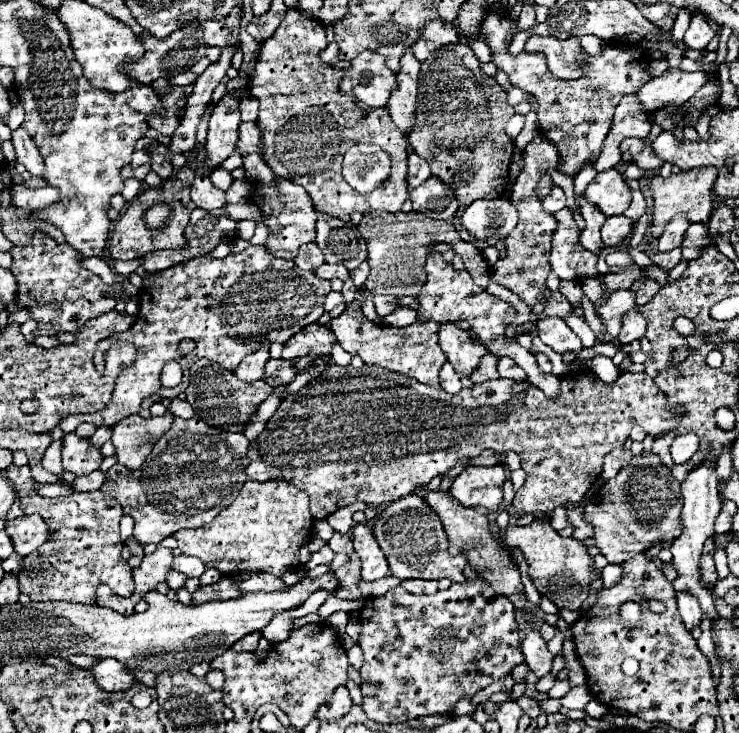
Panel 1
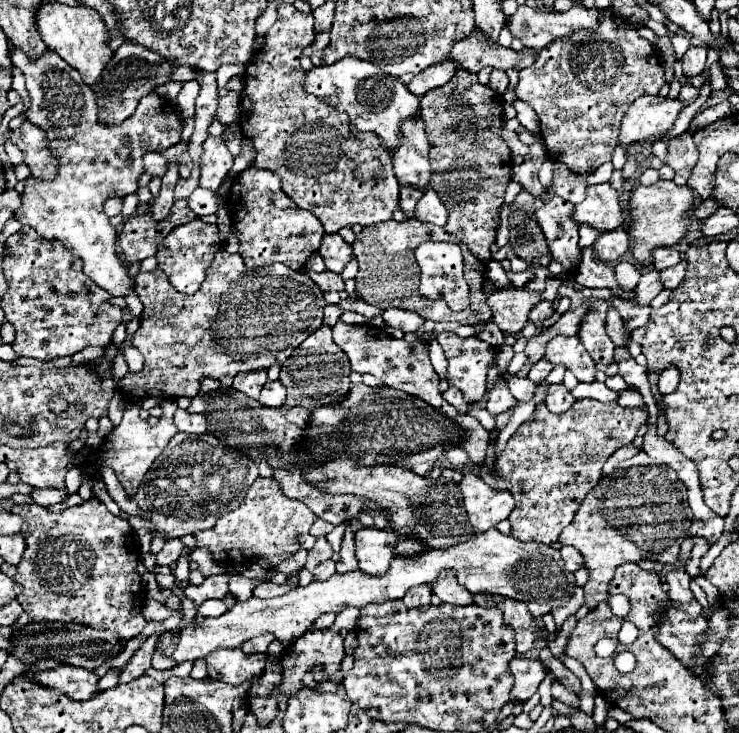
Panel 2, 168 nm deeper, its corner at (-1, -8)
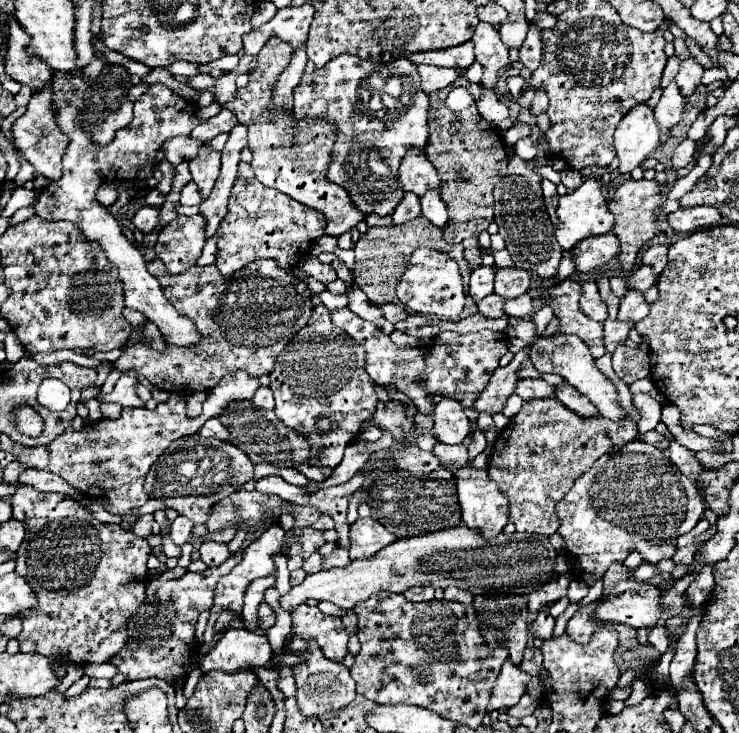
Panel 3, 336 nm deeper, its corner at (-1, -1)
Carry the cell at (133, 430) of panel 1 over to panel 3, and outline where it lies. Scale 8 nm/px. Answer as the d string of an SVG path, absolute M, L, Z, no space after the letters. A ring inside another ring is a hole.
M233 371L221 379L221 383L209 391L207 401L203 403L203 413L195 419L186 416L186 400L179 394L171 393L167 401L157 403L155 411L145 407L123 407L123 415L115 421L95 421L85 425L81 431L67 429L57 441L49 443L47 447L19 447L9 438L1 438L1 443L7 446L17 461L33 463L35 469L49 469L69 481L75 489L83 495L105 497L109 499L109 511L123 517L123 527L131 527L137 519L131 509L141 507L147 503L147 493L143 491L143 479L149 467L157 461L157 457L171 445L171 441L193 435L199 427L209 419L217 417L223 407L231 401L251 399L259 387L259 379L251 377L245 371Z

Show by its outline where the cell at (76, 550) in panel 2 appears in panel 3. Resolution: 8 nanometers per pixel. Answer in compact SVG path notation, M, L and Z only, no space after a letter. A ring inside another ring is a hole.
M23 485L19 487L19 491L11 497L11 505L13 505L13 517L19 519L23 525L25 525L26 535L25 541L21 543L19 551L17 551L17 573L21 577L25 577L31 585L31 589L35 591L35 597L37 597L37 605L31 609L22 612L22 631L19 633L19 645L21 645L21 651L23 653L41 653L49 659L57 659L57 655L61 653L67 653L71 655L69 659L73 663L105 663L109 661L113 655L117 655L125 645L127 645L127 639L129 639L129 621L133 621L133 617L137 615L137 609L143 605L145 601L145 579L147 579L147 567L145 567L145 561L151 553L147 541L143 537L137 537L133 533L133 529L125 529L121 525L111 525L111 523L101 523L93 517L91 509L81 505L79 501L67 497L67 495L61 495L61 493L41 493L41 491L35 491L33 487L29 485Z

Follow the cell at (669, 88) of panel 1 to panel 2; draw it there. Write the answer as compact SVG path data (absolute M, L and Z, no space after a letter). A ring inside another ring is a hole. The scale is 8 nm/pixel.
M661 96L637 98L621 120L619 144L625 148L625 154L629 146L643 144L641 150L635 154L637 162L641 164L649 160L651 146L669 132L681 110L683 110L683 102L679 98L677 100L669 100Z

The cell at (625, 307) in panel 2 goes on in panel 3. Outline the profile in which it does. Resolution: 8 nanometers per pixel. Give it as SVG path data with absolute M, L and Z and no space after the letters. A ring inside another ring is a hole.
M607 319L603 325L605 325L605 349L607 349L607 353L613 353L619 345L625 345L627 335L633 329L633 321L619 321L619 319Z

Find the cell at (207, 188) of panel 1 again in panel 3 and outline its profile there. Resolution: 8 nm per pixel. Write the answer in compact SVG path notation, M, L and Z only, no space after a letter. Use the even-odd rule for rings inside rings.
M189 181L181 191L181 203L183 205L201 205L201 201L203 197L199 193L199 187L193 181Z

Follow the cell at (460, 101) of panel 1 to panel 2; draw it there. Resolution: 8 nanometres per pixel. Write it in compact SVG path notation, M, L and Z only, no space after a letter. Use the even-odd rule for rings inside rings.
M459 68L445 88L423 96L421 118L431 148L431 186L449 210L445 230L457 236L479 262L489 262L495 216L511 180L511 150L501 138L503 98L489 86L481 86L477 74Z

